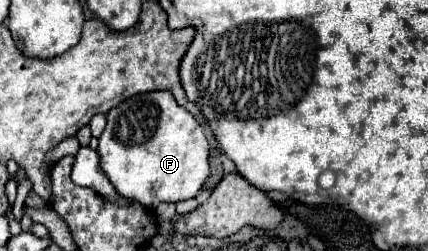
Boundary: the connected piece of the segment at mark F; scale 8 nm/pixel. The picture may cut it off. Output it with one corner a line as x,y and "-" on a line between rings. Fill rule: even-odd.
148,91
134,95
122,101
118,107
110,109
106,113
106,121
108,123
98,139
96,149
98,165
120,195
138,201
146,209
156,209
158,203
162,201
178,203
196,197
202,183
210,175
208,167
210,145
204,135
204,127
194,119
192,113
180,107
168,91

